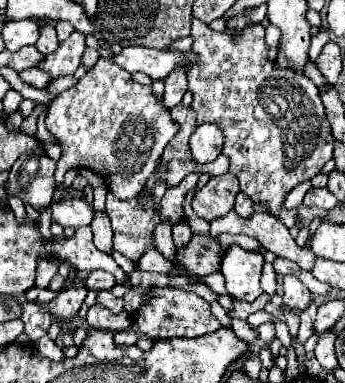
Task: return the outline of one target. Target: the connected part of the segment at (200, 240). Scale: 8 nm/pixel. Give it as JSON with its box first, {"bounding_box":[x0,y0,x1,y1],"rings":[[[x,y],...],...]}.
{"bounding_box":[172,234,222,276],"rings":[[[194,234],[190,244],[186,248],[178,250],[178,258],[176,264],[182,268],[176,268],[172,272],[172,276],[176,274],[198,274],[198,276],[206,276],[212,274],[216,270],[220,270],[220,258],[222,258],[222,248],[218,246],[216,238],[210,238],[210,234]]]}

